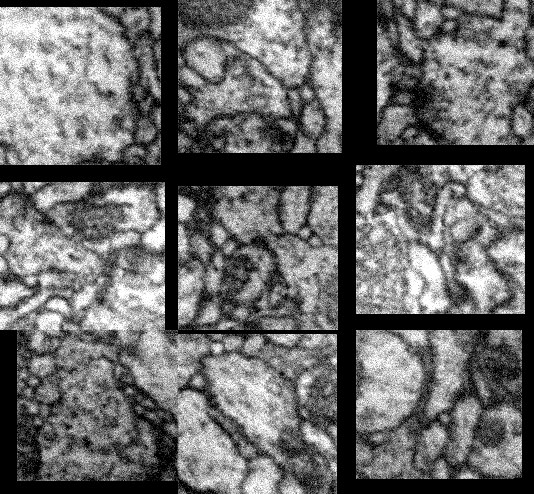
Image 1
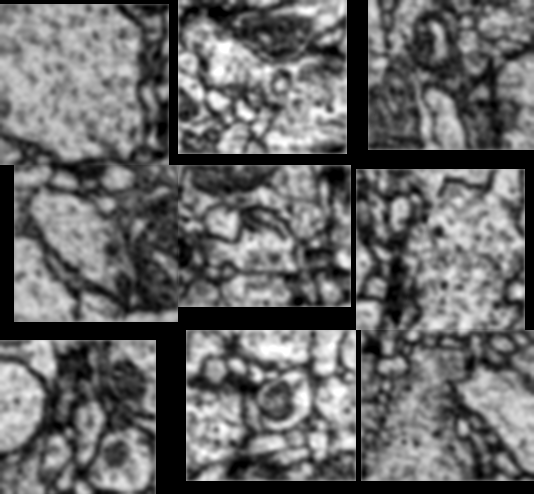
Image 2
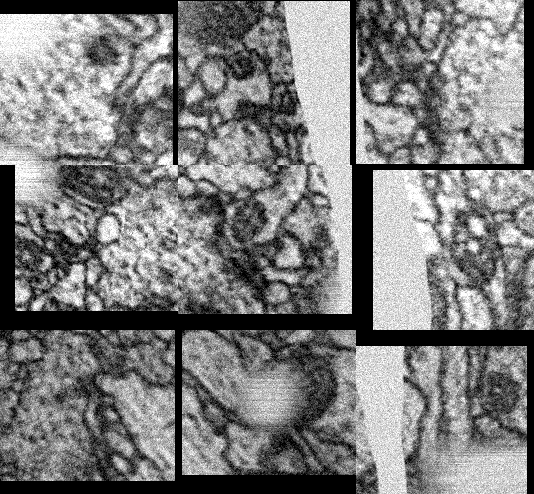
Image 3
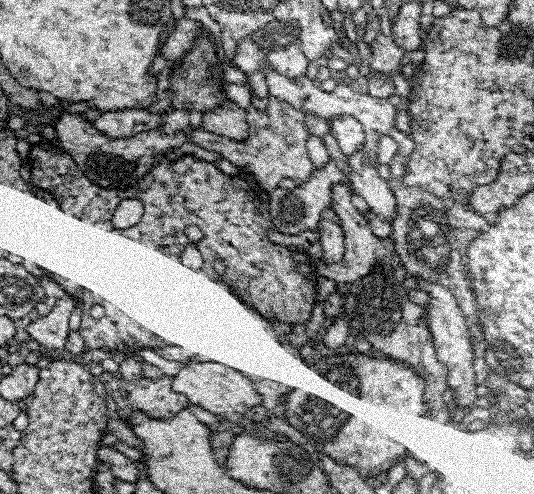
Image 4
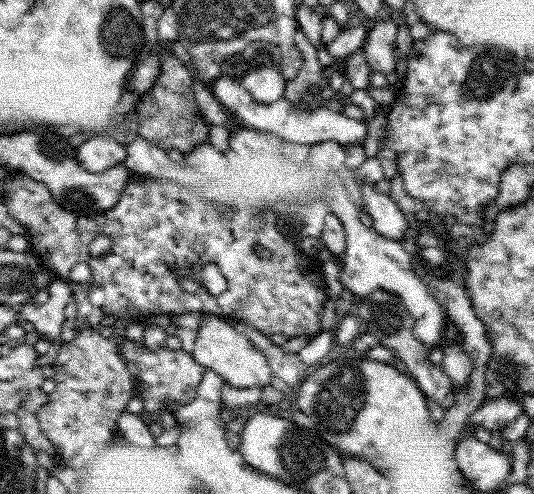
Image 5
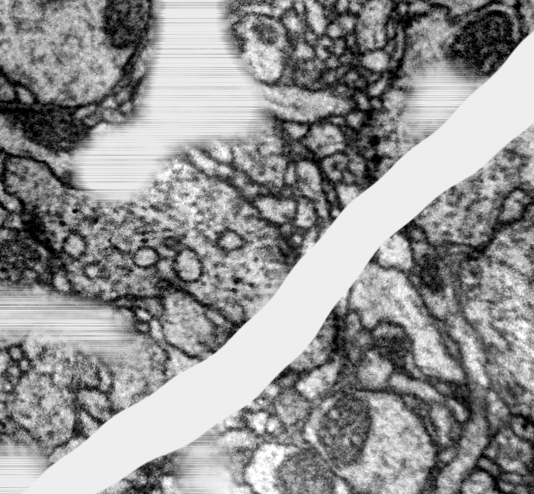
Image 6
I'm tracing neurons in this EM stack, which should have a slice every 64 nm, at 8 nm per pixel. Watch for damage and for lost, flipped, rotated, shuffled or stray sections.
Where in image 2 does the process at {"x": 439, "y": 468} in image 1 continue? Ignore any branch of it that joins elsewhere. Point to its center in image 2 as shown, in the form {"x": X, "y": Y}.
{"x": 65, "y": 483}

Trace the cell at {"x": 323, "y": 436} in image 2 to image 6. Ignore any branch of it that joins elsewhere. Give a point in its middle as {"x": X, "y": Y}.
{"x": 305, "y": 213}

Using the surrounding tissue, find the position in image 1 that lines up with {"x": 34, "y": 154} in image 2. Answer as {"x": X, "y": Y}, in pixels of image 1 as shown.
{"x": 17, "y": 150}

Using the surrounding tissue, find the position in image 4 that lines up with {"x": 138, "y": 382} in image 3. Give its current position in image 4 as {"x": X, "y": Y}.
{"x": 147, "y": 413}

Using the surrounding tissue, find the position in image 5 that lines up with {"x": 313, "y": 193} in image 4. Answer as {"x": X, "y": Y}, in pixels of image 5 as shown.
{"x": 316, "y": 204}

